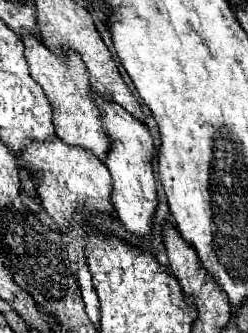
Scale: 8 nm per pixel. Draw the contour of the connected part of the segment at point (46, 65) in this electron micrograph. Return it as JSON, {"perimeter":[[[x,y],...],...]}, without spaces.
{"perimeter":[[[23,36],[23,44],[25,44],[25,58],[29,64],[29,74],[43,88],[43,92],[51,104],[55,134],[65,144],[85,148],[87,152],[95,154],[99,160],[105,160],[107,152],[109,152],[109,138],[103,132],[99,110],[89,96],[91,84],[89,84],[89,74],[87,74],[87,68],[81,60],[81,56],[75,50],[67,48],[65,56],[59,58],[37,36]]]}

